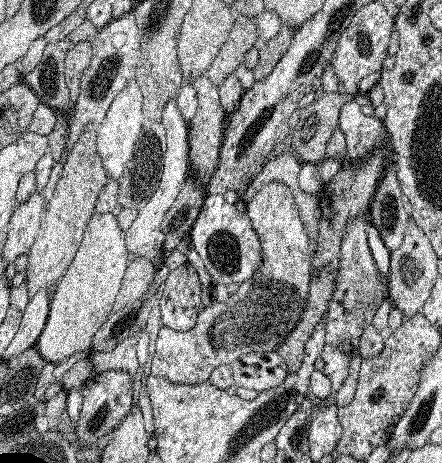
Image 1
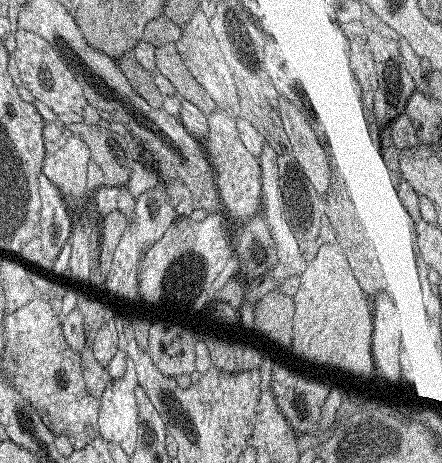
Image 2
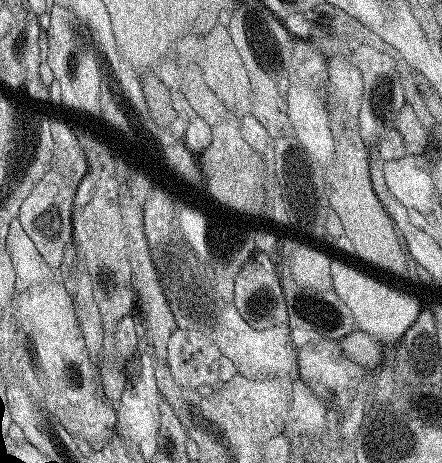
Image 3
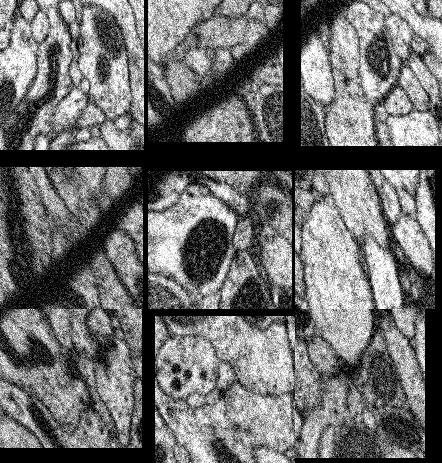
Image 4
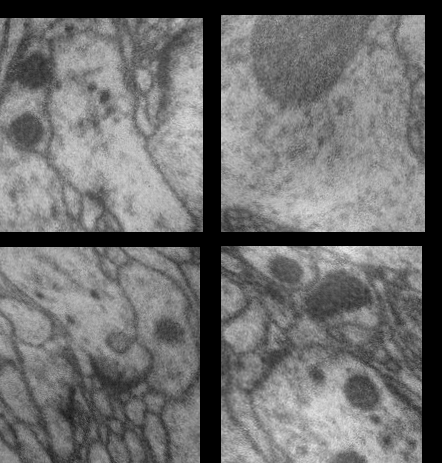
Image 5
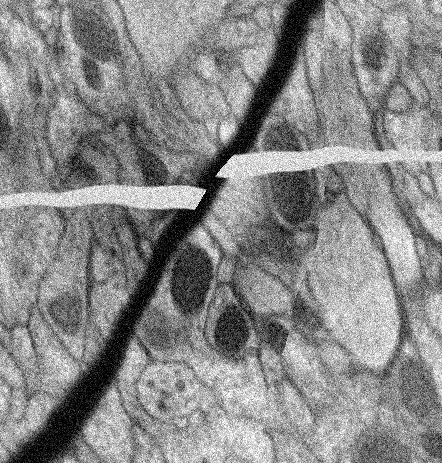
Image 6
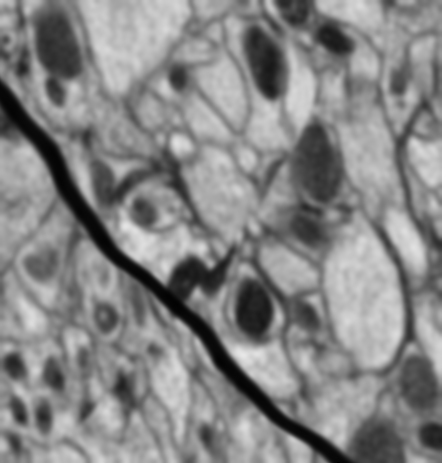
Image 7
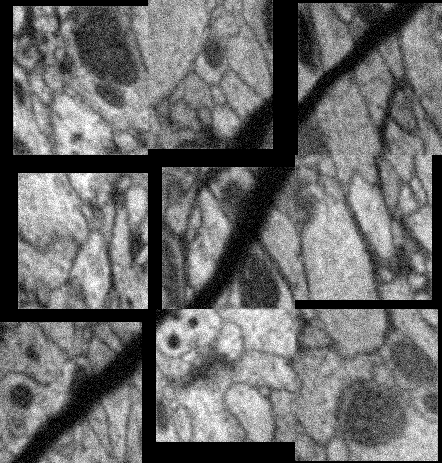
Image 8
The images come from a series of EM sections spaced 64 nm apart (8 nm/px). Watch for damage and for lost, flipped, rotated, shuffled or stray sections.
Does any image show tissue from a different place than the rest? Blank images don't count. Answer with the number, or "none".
5

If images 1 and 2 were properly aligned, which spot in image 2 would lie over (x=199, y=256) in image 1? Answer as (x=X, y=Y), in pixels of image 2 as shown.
(x=205, y=289)

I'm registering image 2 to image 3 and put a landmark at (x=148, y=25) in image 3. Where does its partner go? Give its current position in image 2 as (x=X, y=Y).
(x=122, y=16)

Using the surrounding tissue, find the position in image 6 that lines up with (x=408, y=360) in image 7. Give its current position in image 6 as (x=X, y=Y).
(x=406, y=364)

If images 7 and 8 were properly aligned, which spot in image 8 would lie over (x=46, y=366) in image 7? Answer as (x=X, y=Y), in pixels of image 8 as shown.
(x=75, y=375)

